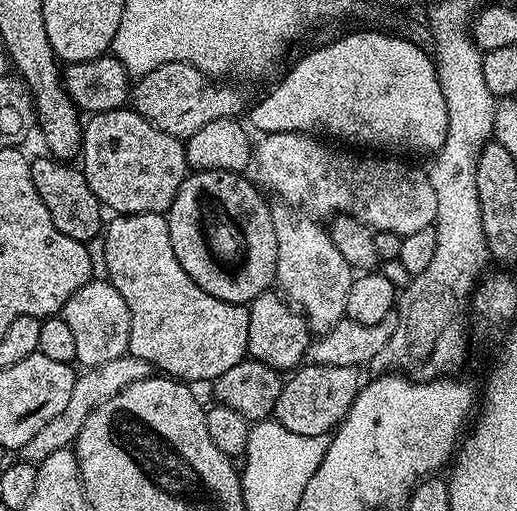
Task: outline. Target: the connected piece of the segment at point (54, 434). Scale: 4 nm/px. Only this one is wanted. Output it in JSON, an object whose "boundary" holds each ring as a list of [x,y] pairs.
{"boundary":[[[128,354],[115,358],[115,362],[103,362],[103,366],[84,369],[78,375],[75,386],[71,386],[71,398],[67,398],[67,406],[63,406],[63,410],[59,410],[59,414],[55,414],[55,418],[51,418],[51,422],[47,422],[47,426],[42,426],[31,437],[31,442],[27,442],[27,446],[20,448],[20,459],[38,465],[43,458],[55,454],[55,450],[70,447],[76,441],[79,430],[83,430],[83,422],[87,422],[91,410],[103,406],[103,402],[107,402],[107,398],[113,398],[115,394],[119,394],[119,390],[123,390],[137,380],[147,379],[150,374],[151,369],[147,362]]]}

